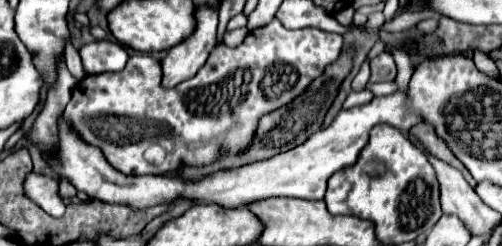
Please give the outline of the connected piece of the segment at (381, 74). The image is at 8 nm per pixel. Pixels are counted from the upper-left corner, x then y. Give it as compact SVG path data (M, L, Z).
M386 52L378 54L376 58L372 58L372 82L384 82L384 80L394 80L396 78L396 64L394 58Z

